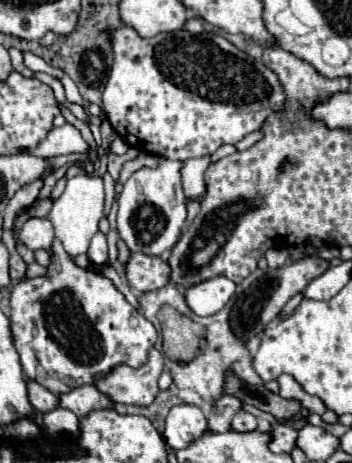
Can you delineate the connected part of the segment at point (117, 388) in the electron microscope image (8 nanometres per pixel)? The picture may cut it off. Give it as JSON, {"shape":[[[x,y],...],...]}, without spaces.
{"shape":[[[151,348],[143,366],[115,366],[109,374],[97,374],[95,386],[113,402],[149,406],[159,392],[159,376],[163,372],[163,354]]]}

